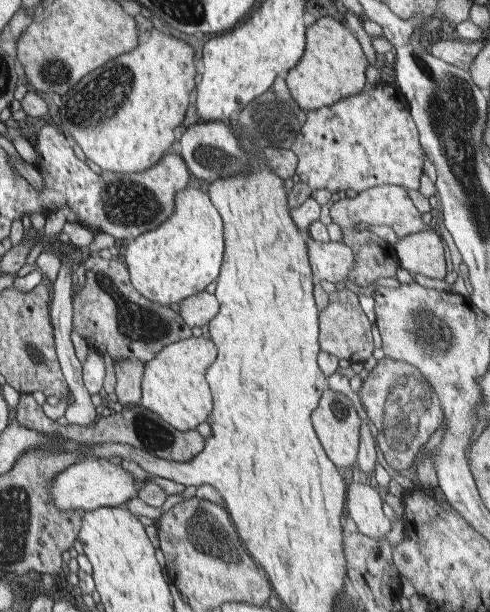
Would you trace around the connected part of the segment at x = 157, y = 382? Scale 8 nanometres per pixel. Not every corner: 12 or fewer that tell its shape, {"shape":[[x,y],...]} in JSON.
{"shape":[[189,337],[145,362],[141,406],[186,432],[205,423],[219,350]]}

